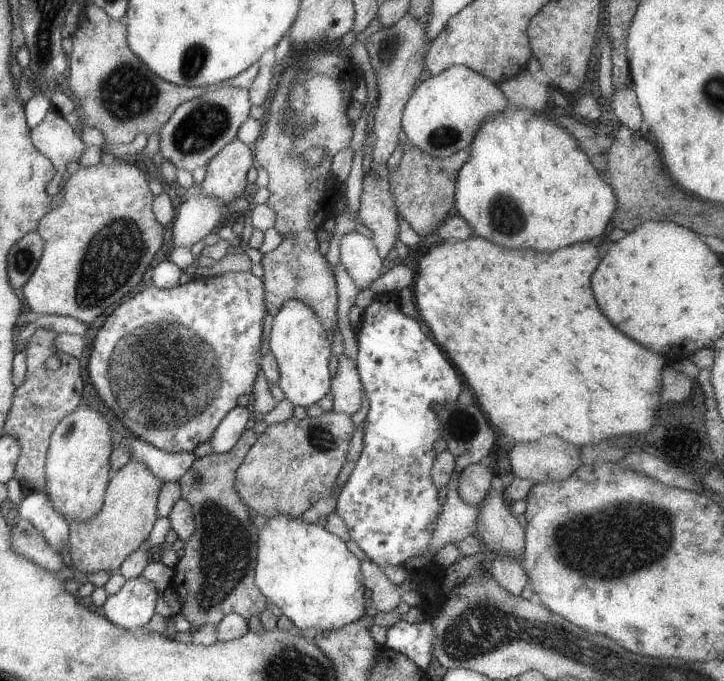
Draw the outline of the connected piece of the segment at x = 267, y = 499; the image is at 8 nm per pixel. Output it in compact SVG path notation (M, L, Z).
M333 411L319 414L315 418L297 419L290 417L278 424L269 424L243 457L235 471L235 490L250 513L271 518L273 514L287 514L287 518L297 518L302 512L313 506L317 500L323 500L333 494L337 474L346 461L346 452L353 432L350 415Z

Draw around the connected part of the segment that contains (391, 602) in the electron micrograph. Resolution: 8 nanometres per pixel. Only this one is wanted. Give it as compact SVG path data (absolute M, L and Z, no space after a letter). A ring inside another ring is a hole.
M361 560L360 569L367 596L367 605L377 611L393 610L400 602L401 594L398 586L389 581L383 574L382 568L371 560Z

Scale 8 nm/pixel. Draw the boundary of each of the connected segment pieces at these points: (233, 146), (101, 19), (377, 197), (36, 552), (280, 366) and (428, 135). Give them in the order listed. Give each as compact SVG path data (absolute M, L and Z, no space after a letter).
M233 139L207 162L200 194L221 200L226 210L231 200L248 190L245 174L252 165L255 165L252 146Z
M91 2L83 4L77 28L69 38L72 49L67 55L69 68L65 79L68 88L75 97L82 122L97 128L107 143L125 144L141 132L147 137L158 134L179 104L199 98L207 90L205 87L179 86L155 76L129 50L124 22L109 18Z
M371 170L365 172L358 205L357 218L371 230L371 242L383 260L399 234L395 200L389 192L388 178L377 178Z
M19 519L17 524L10 528L9 534L11 534L11 552L21 554L25 560L31 560L33 564L55 575L61 570L62 557L41 538L41 534L28 520Z
M291 298L272 318L272 325L267 332L268 346L275 359L279 380L277 385L293 406L307 406L317 402L330 389L332 377L329 375L329 355L334 344L333 336L321 326L317 314L303 302Z
M453 65L435 76L425 74L405 102L400 128L421 152L440 159L447 158L468 146L485 118L508 107L497 83L487 80L463 65Z

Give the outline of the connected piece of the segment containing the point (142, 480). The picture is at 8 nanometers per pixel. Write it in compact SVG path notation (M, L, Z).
M133 457L117 472L111 473L101 510L89 520L68 520L68 552L77 572L84 575L97 570L115 572L154 526L157 517L155 501L161 485L162 482Z

